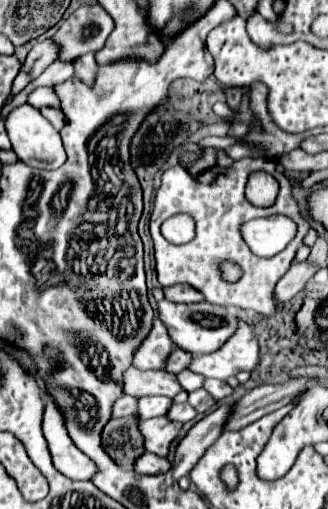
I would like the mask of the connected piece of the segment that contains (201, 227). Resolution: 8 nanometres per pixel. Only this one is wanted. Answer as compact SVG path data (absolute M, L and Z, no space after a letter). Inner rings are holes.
M255 157L239 159L229 169L211 167L199 175L189 175L183 167L167 169L161 177L161 187L155 193L151 221L149 221L156 261L155 270L162 287L187 283L187 285L195 287L197 291L201 291L205 295L205 299L213 305L223 305L223 307L233 305L233 307L241 307L241 309L253 309L265 317L275 313L277 301L275 301L273 289L275 289L277 281L287 273L287 269L289 269L291 261L295 259L295 253L297 253L299 245L303 243L303 237L307 235L309 229L311 229L311 223L301 213L299 203L295 201L295 197L291 193L289 179L277 171L277 163L271 159L255 159ZM257 169L269 171L281 185L279 197L273 207L267 207L267 209L251 207L251 203L247 203L247 199L243 195L247 175L251 175L251 171L257 171ZM177 213L189 213L195 219L195 237L193 237L193 241L189 241L185 245L173 245L161 235L161 223ZM277 213L295 219L295 223L299 225L295 239L287 245L287 249L283 249L281 253L277 253L273 257L263 259L263 257L253 255L251 249L247 247L247 243L243 241L243 237L239 235L239 223L245 223L255 217L277 215ZM223 261L235 261L235 265L241 267L243 275L239 277L239 281L229 283L221 277L219 267Z

